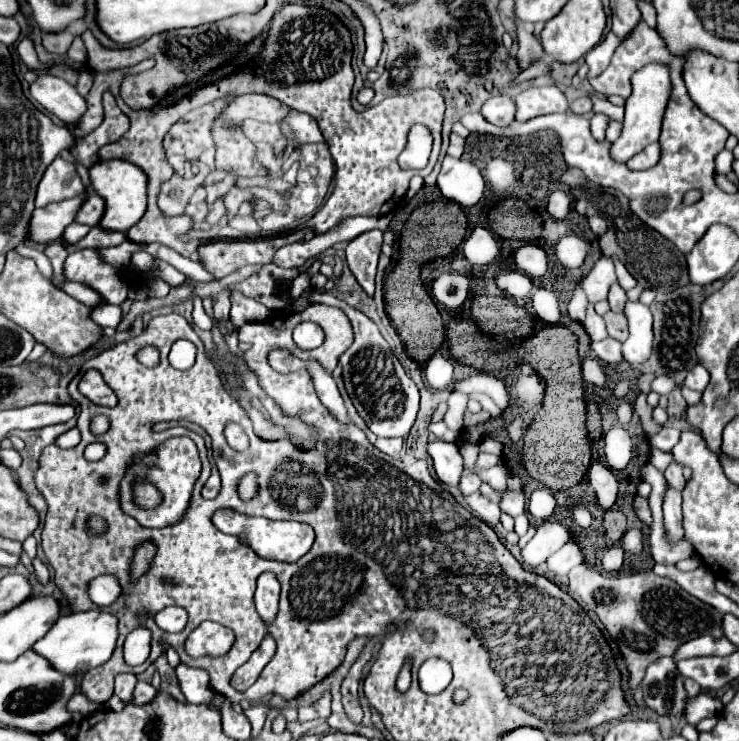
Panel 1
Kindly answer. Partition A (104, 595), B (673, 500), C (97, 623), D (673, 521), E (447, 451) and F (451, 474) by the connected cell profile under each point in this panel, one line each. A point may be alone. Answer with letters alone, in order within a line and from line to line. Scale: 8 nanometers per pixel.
A
B D
C
E F

